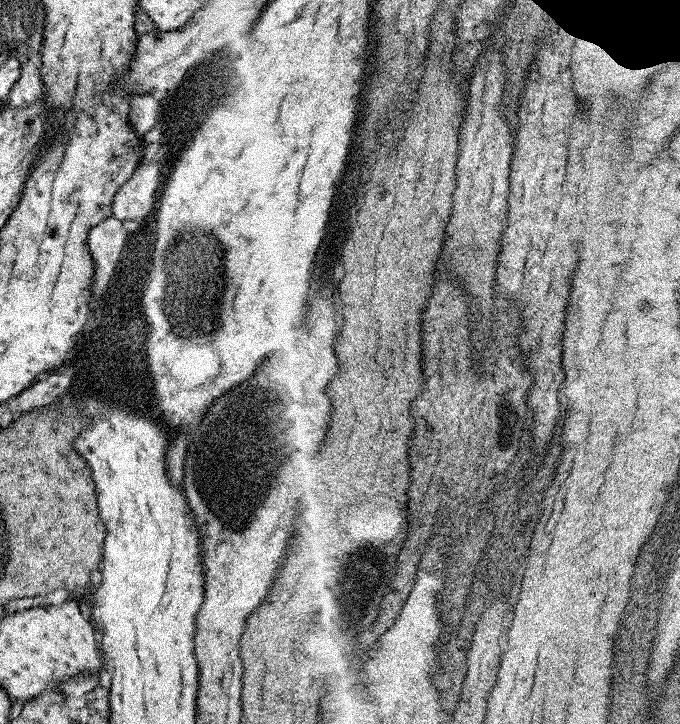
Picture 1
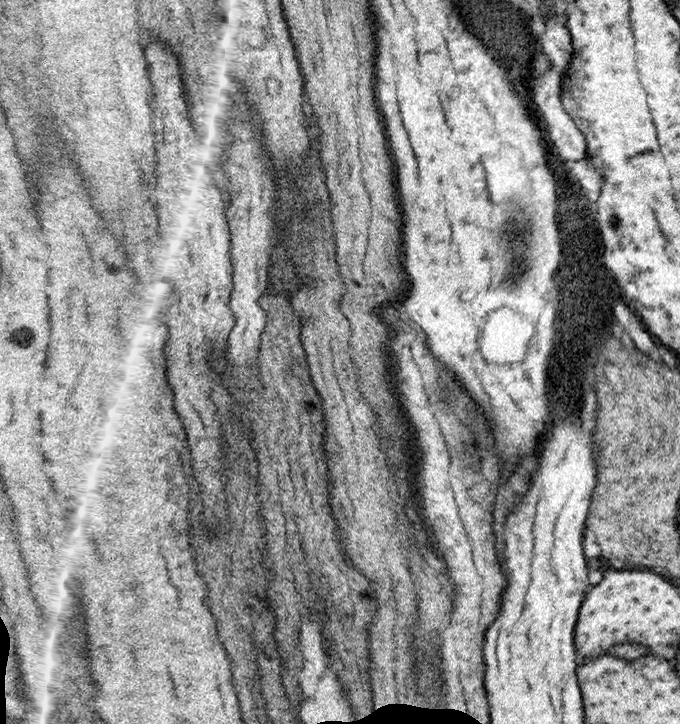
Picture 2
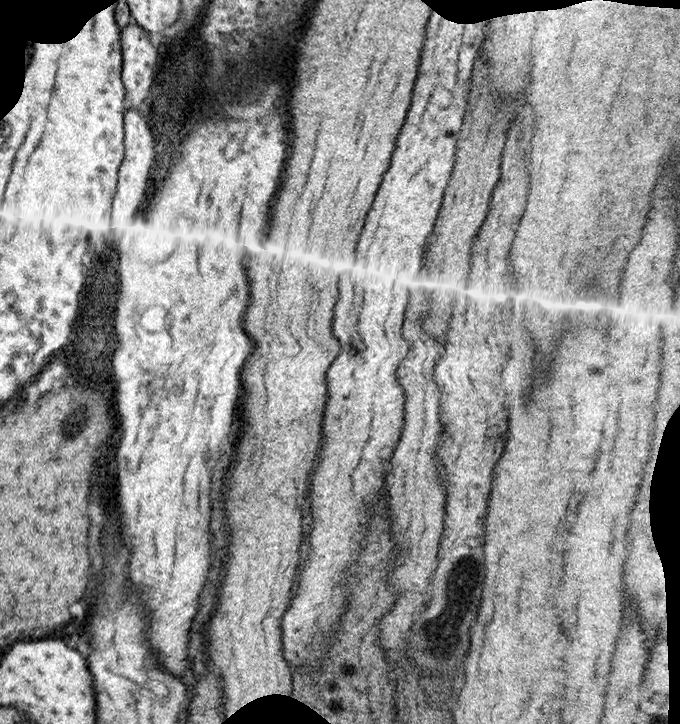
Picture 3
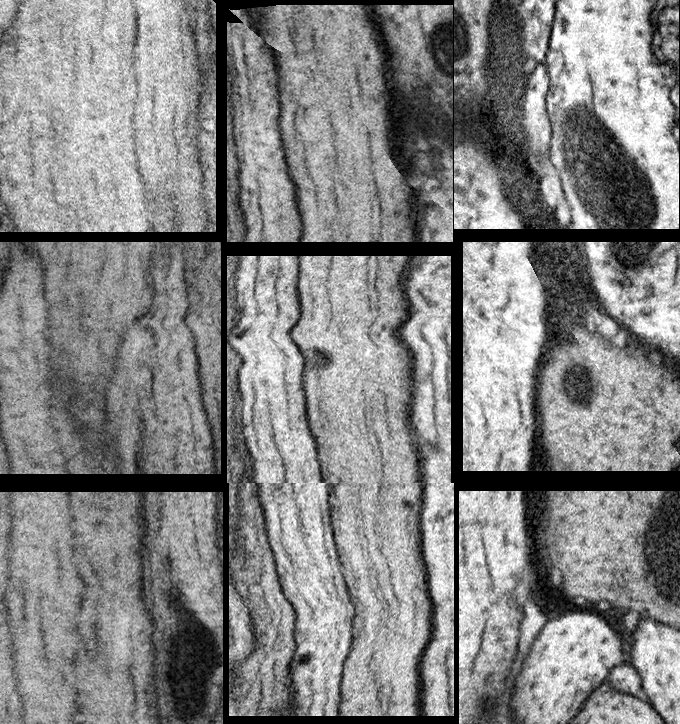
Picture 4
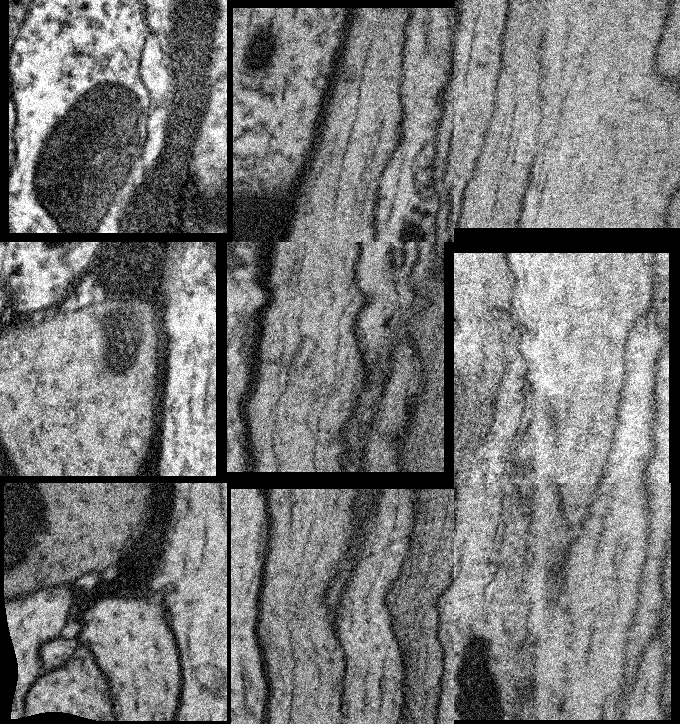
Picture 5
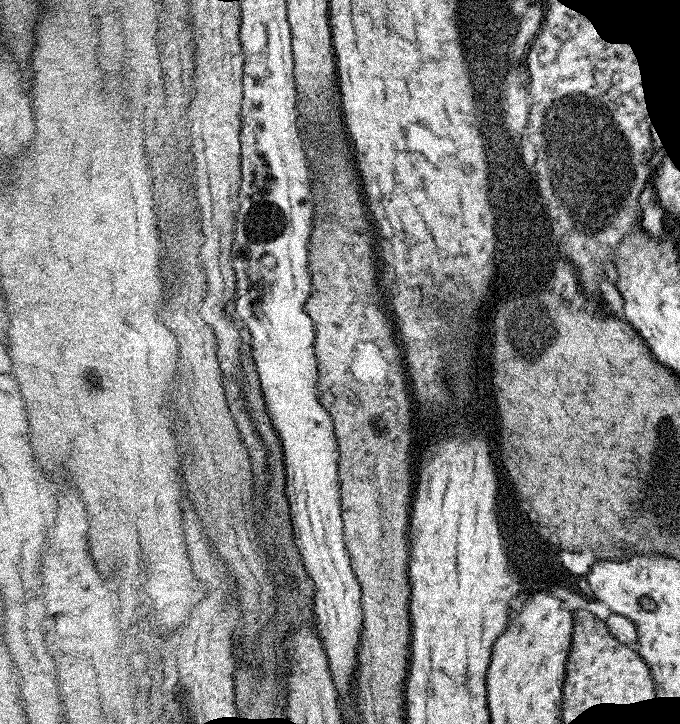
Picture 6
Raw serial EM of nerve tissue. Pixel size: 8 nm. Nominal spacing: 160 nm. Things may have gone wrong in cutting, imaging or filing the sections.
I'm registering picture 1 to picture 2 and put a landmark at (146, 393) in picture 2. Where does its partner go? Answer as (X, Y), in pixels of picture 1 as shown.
(579, 449)

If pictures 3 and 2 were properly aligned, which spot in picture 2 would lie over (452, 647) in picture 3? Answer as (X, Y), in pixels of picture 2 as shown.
(225, 604)

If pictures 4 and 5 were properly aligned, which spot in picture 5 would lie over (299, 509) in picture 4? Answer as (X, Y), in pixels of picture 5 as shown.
(382, 507)

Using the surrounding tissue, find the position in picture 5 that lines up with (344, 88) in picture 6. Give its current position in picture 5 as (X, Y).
(343, 92)

